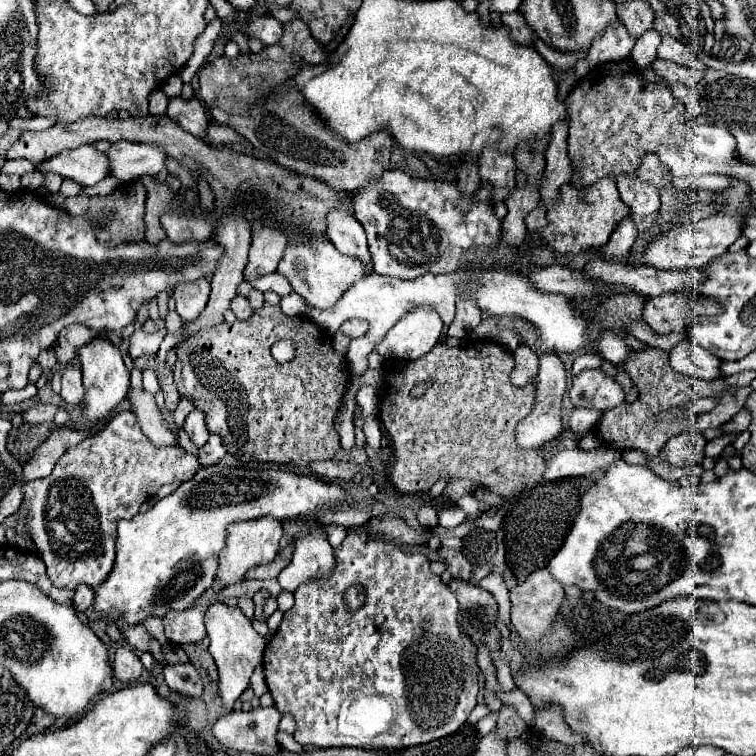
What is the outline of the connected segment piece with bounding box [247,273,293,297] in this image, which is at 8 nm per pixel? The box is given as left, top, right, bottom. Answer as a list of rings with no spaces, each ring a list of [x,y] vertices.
[[[271,273],[271,275],[261,275],[261,277],[255,277],[255,279],[247,279],[247,283],[253,289],[259,289],[259,291],[275,291],[279,297],[285,297],[293,291],[289,281],[281,273]]]

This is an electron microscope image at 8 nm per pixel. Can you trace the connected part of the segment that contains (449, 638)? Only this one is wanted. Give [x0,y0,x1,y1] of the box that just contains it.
[263,529,477,749]

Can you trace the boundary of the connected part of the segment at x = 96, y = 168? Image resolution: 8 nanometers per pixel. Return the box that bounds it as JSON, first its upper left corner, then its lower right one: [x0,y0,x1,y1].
[41,145,111,187]

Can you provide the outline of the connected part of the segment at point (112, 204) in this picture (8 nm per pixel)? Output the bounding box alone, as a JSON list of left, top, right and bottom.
[85,181,145,245]

